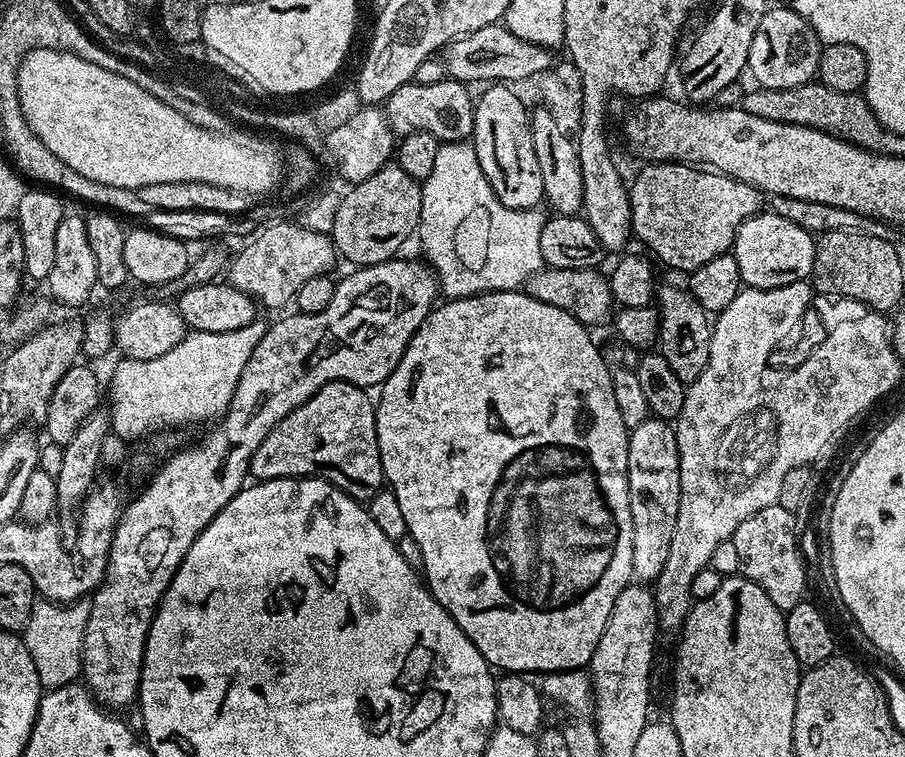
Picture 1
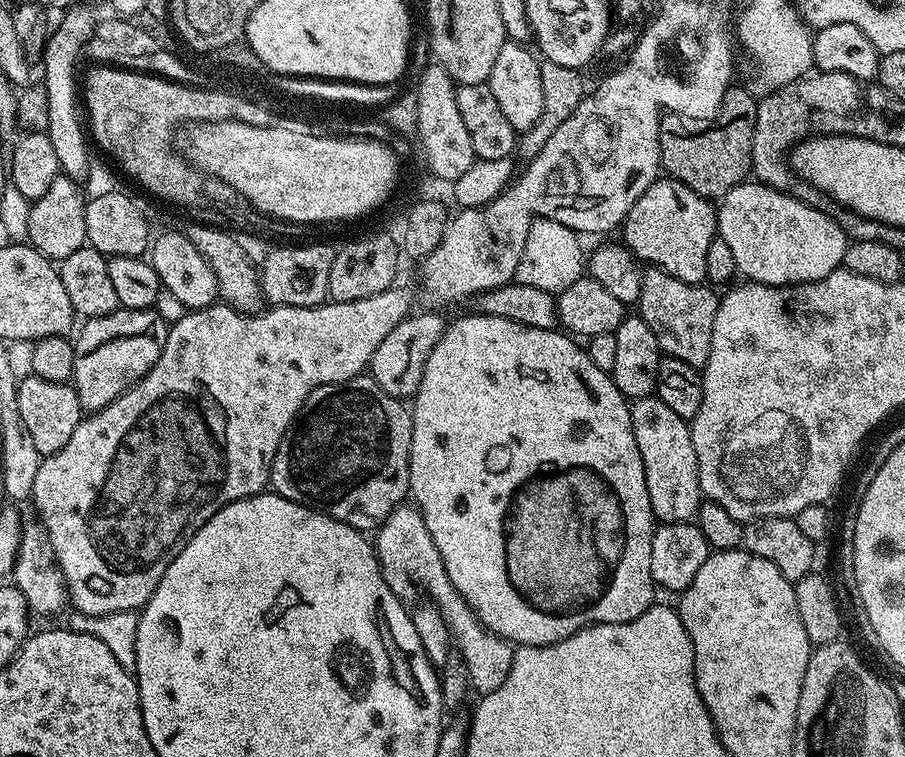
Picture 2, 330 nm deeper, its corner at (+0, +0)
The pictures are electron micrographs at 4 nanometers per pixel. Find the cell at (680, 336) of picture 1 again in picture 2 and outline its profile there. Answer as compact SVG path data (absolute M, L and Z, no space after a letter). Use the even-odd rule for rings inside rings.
M644 268L638 315L646 322L654 338L658 338L658 346L664 356L682 358L682 362L703 369L704 363L710 358L714 318L719 305L717 289L707 283L687 284L666 274L661 268Z

